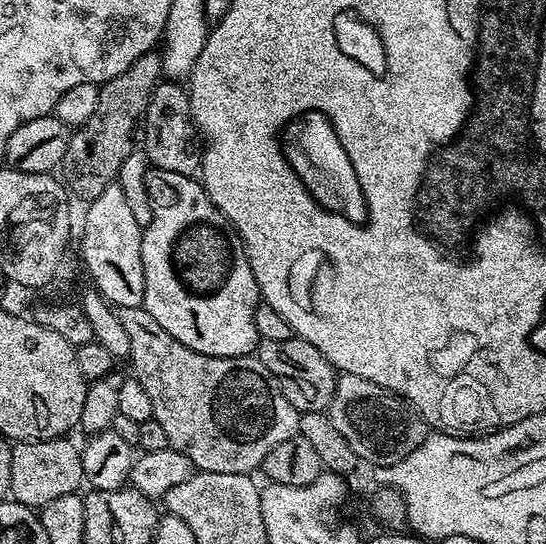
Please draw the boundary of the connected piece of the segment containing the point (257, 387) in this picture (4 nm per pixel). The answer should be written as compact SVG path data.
M118 305L115 315L121 326L127 330L127 339L131 339L127 361L128 364L133 364L132 376L143 383L143 388L151 398L153 420L159 423L159 427L163 427L169 440L169 448L187 455L194 470L223 475L252 474L260 470L271 447L279 447L279 443L298 436L301 414L289 402L287 395L283 395L279 383L271 375L271 371L263 367L257 356L212 357L199 351L191 351L191 347L179 343L179 339L167 335L167 331L163 331L163 327L155 323L155 319L144 307Z

